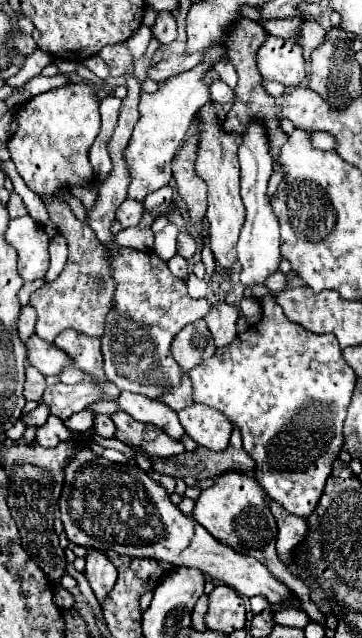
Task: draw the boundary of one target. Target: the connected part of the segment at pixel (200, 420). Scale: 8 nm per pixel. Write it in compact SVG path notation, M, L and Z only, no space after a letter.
M193 404L179 412L179 420L185 432L199 446L211 448L211 450L227 448L233 426L219 410L203 406L203 404Z

